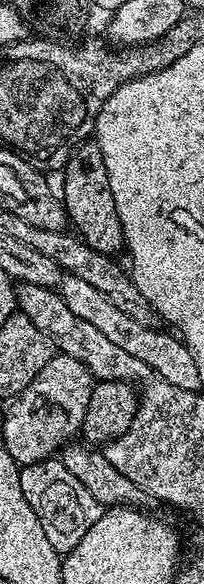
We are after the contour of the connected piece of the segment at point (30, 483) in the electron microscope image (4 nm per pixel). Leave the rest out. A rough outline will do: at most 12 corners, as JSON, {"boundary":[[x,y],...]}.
{"boundary":[[60,458],[24,464],[23,497],[68,555],[103,505]]}

